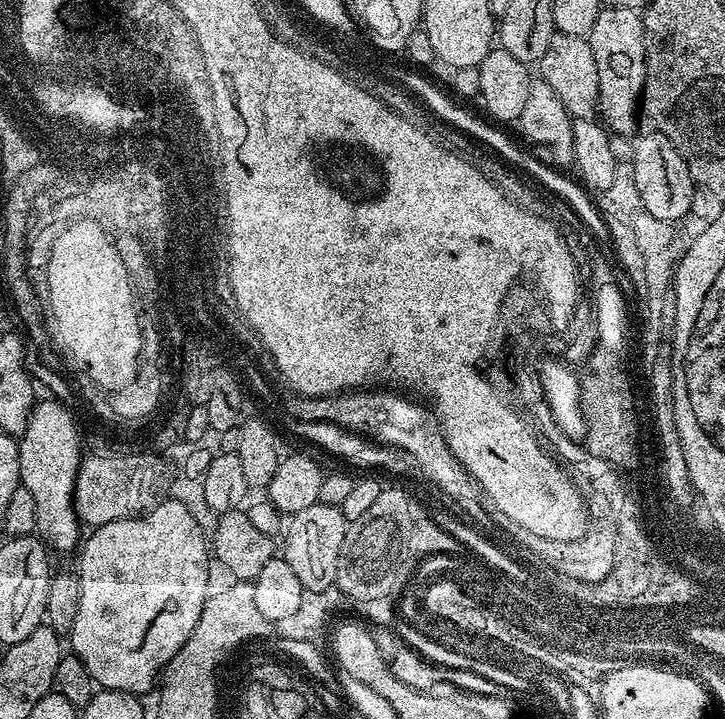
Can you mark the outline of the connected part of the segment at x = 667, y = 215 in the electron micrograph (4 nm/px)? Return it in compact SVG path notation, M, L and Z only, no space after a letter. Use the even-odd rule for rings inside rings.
M648 130L630 155L633 178L641 195L643 206L654 218L677 222L692 208L694 185L692 175L678 150L662 133Z

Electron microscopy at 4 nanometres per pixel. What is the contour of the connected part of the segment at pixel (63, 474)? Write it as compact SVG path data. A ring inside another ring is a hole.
M55 398L41 399L32 410L32 417L26 426L20 441L20 482L30 494L34 494L34 506L38 506L38 522L36 532L45 545L53 553L72 552L75 553L82 544L81 517L76 515L76 479L80 474L82 465L82 449L77 445L77 434L72 432L72 421L68 415L68 410L63 408Z

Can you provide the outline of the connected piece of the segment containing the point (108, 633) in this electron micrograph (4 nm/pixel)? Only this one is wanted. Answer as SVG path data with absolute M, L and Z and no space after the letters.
M169 498L146 516L103 524L89 533L78 552L82 602L70 633L71 651L101 689L145 694L157 686L158 677L174 654L178 654L186 638L194 634L202 606L210 595L210 544L206 532L196 521L193 509L188 509L180 500Z

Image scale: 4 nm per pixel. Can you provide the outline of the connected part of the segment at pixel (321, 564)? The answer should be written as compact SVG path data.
M319 502L306 506L306 510L291 513L282 536L282 557L294 570L305 593L327 592L336 582L338 554L342 554L342 542L346 538L349 523L339 508Z

